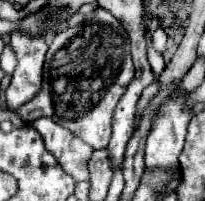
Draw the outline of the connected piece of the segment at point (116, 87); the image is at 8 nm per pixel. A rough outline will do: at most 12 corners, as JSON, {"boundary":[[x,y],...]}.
{"boundary":[[59,32],[43,88],[17,114],[47,116],[107,148],[135,76],[127,32]]}

